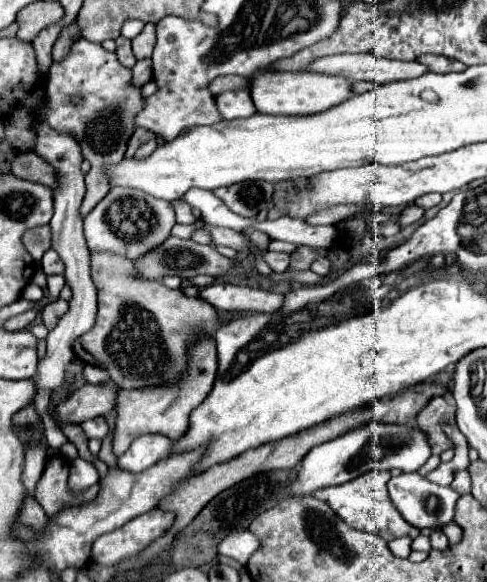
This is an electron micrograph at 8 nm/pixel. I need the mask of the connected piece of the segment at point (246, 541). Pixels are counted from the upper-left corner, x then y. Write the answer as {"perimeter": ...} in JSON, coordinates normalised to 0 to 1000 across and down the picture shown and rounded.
{"perimeter":[[[491,912],[470,923],[462,923],[450,933],[450,954],[466,954],[474,960],[487,960],[495,971],[507,971],[515,950],[532,940],[528,923],[511,919],[511,912]]]}

